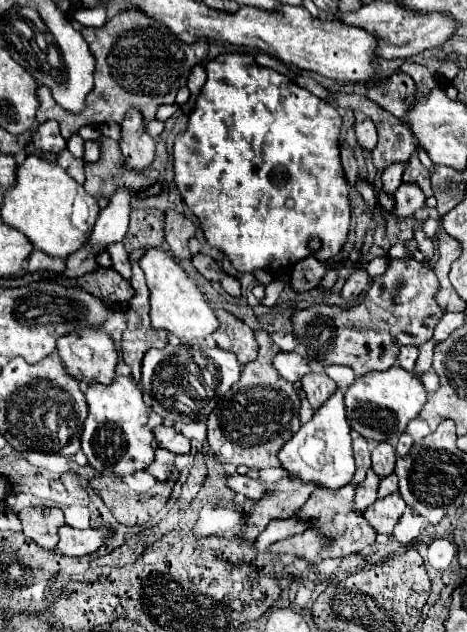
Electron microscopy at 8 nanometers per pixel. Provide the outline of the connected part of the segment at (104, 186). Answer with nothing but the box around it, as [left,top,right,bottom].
[84,137,158,199]

